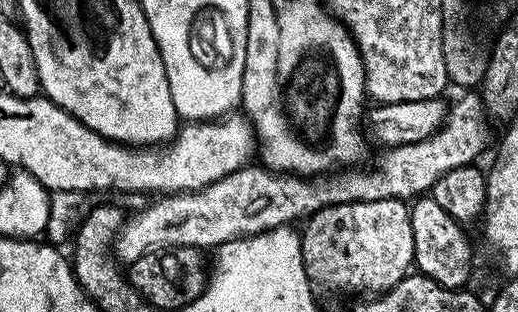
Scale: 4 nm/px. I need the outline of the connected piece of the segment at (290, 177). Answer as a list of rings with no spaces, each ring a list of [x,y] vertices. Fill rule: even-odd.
[[[477,92],[463,93],[466,94],[455,105],[449,106],[446,122],[437,133],[420,143],[389,146],[371,169],[346,167],[308,178],[293,173],[276,173],[261,164],[251,163],[203,189],[159,196],[151,200],[154,202],[147,209],[140,210],[131,221],[129,218],[123,224],[114,242],[117,260],[129,263],[155,249],[209,251],[281,225],[293,226],[329,205],[393,197],[417,199],[429,194],[440,175],[456,167],[475,164],[486,149],[486,136],[490,133],[491,124],[486,107]]]

